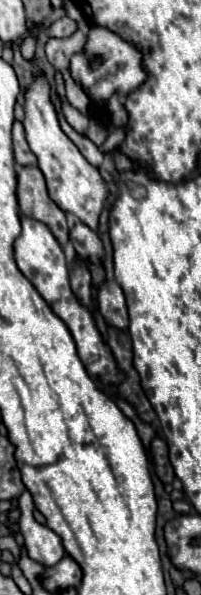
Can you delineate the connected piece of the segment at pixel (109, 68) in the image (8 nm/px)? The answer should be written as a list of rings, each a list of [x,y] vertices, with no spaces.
[[[93,27],[87,37],[87,45],[83,53],[75,53],[71,57],[71,75],[81,85],[93,101],[107,101],[115,91],[119,95],[127,95],[137,89],[145,81],[145,71],[141,67],[141,53],[119,35],[105,31],[103,27]]]

